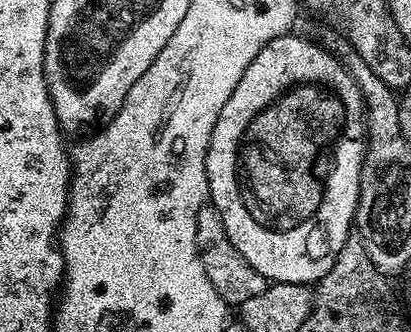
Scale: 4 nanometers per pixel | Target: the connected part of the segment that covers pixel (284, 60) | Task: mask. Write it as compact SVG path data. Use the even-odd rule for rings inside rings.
M288 32L269 40L265 48L261 48L261 52L253 56L253 64L247 65L245 72L240 74L237 88L233 88L233 96L225 100L225 108L221 108L221 116L217 116L207 154L209 202L217 208L233 248L237 248L237 252L241 252L241 256L245 256L245 260L249 260L249 264L253 264L253 268L261 272L261 276L271 282L315 284L325 276L325 272L329 272L329 268L333 268L337 252L341 252L352 233L355 209L359 203L359 177L363 171L363 156L366 152L367 119L363 93L359 91L355 77L347 71L346 65L340 59L338 62L329 51L322 50L317 43L310 42L307 38L298 38L295 32Z

